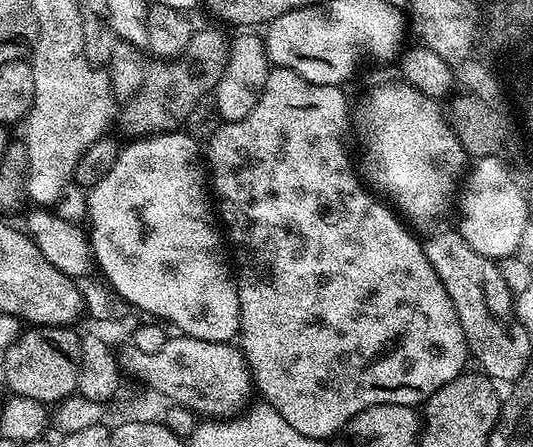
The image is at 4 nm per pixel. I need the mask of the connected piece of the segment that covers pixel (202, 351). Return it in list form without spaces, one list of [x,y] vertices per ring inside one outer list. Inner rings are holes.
[[[176,334],[155,354],[145,354],[138,350],[138,346],[129,343],[119,349],[118,359],[127,375],[129,372],[138,376],[141,383],[166,394],[175,405],[186,407],[197,417],[212,422],[239,417],[253,403],[252,371],[244,361],[243,352],[232,342],[206,342],[202,338]]]

